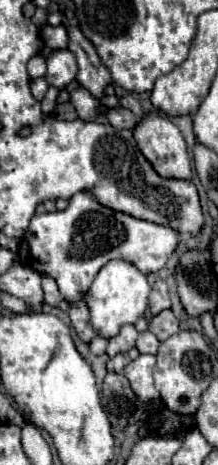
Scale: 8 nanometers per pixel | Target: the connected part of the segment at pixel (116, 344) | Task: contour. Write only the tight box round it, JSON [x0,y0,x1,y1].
[107,324,137,356]

